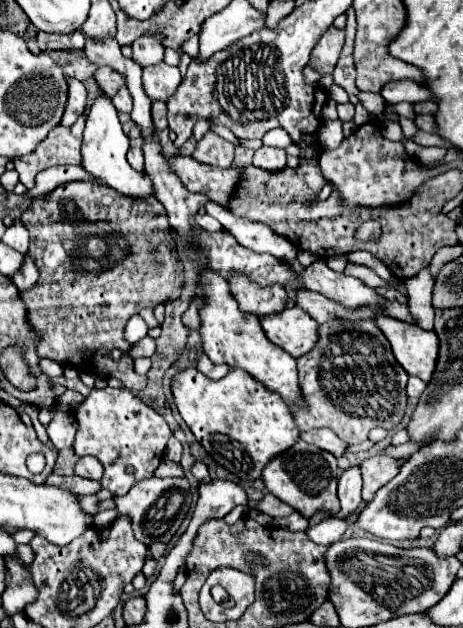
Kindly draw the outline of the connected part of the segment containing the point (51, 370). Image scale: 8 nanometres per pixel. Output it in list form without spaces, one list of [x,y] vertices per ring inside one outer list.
[[[40,359],[40,368],[51,378],[60,376],[64,372],[64,366],[48,359]]]

